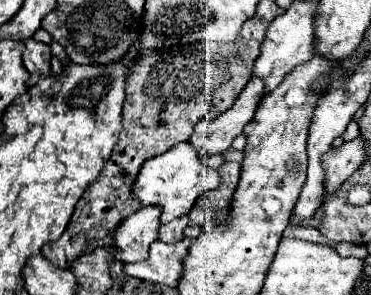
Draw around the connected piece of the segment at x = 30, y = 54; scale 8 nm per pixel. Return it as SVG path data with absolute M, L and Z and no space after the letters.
M34 38L26 40L22 60L24 60L26 70L30 72L30 80L28 80L30 86L34 86L38 82L38 78L44 78L50 74L50 58L52 58L52 54L50 54L48 44L36 42Z

